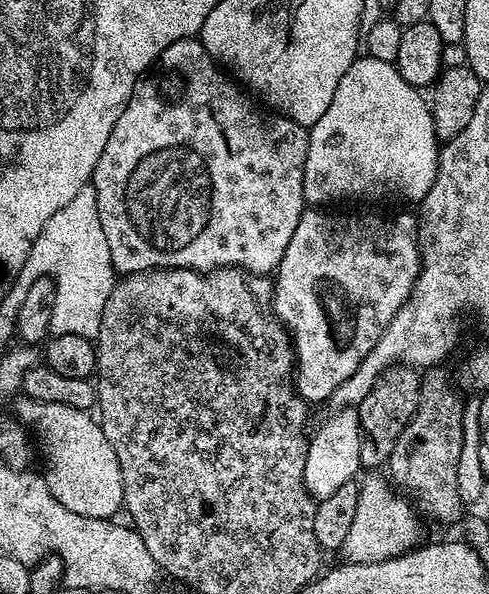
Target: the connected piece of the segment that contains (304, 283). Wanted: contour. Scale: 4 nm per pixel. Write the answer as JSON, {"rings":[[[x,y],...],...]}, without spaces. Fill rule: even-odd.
{"rings":[[[324,208],[305,209],[304,215],[298,220],[298,228],[294,228],[294,236],[290,236],[290,244],[286,244],[286,252],[274,271],[274,289],[270,303],[276,317],[284,323],[284,328],[292,339],[292,349],[296,352],[294,389],[309,404],[327,403],[332,393],[347,378],[354,376],[354,368],[358,368],[358,364],[366,360],[366,352],[370,352],[370,348],[378,344],[378,336],[382,336],[386,324],[394,320],[398,308],[402,308],[402,304],[408,299],[408,293],[412,291],[412,285],[416,283],[416,277],[420,274],[420,231],[415,213],[400,214],[397,218],[383,218],[380,214],[327,214],[328,212]]]}

